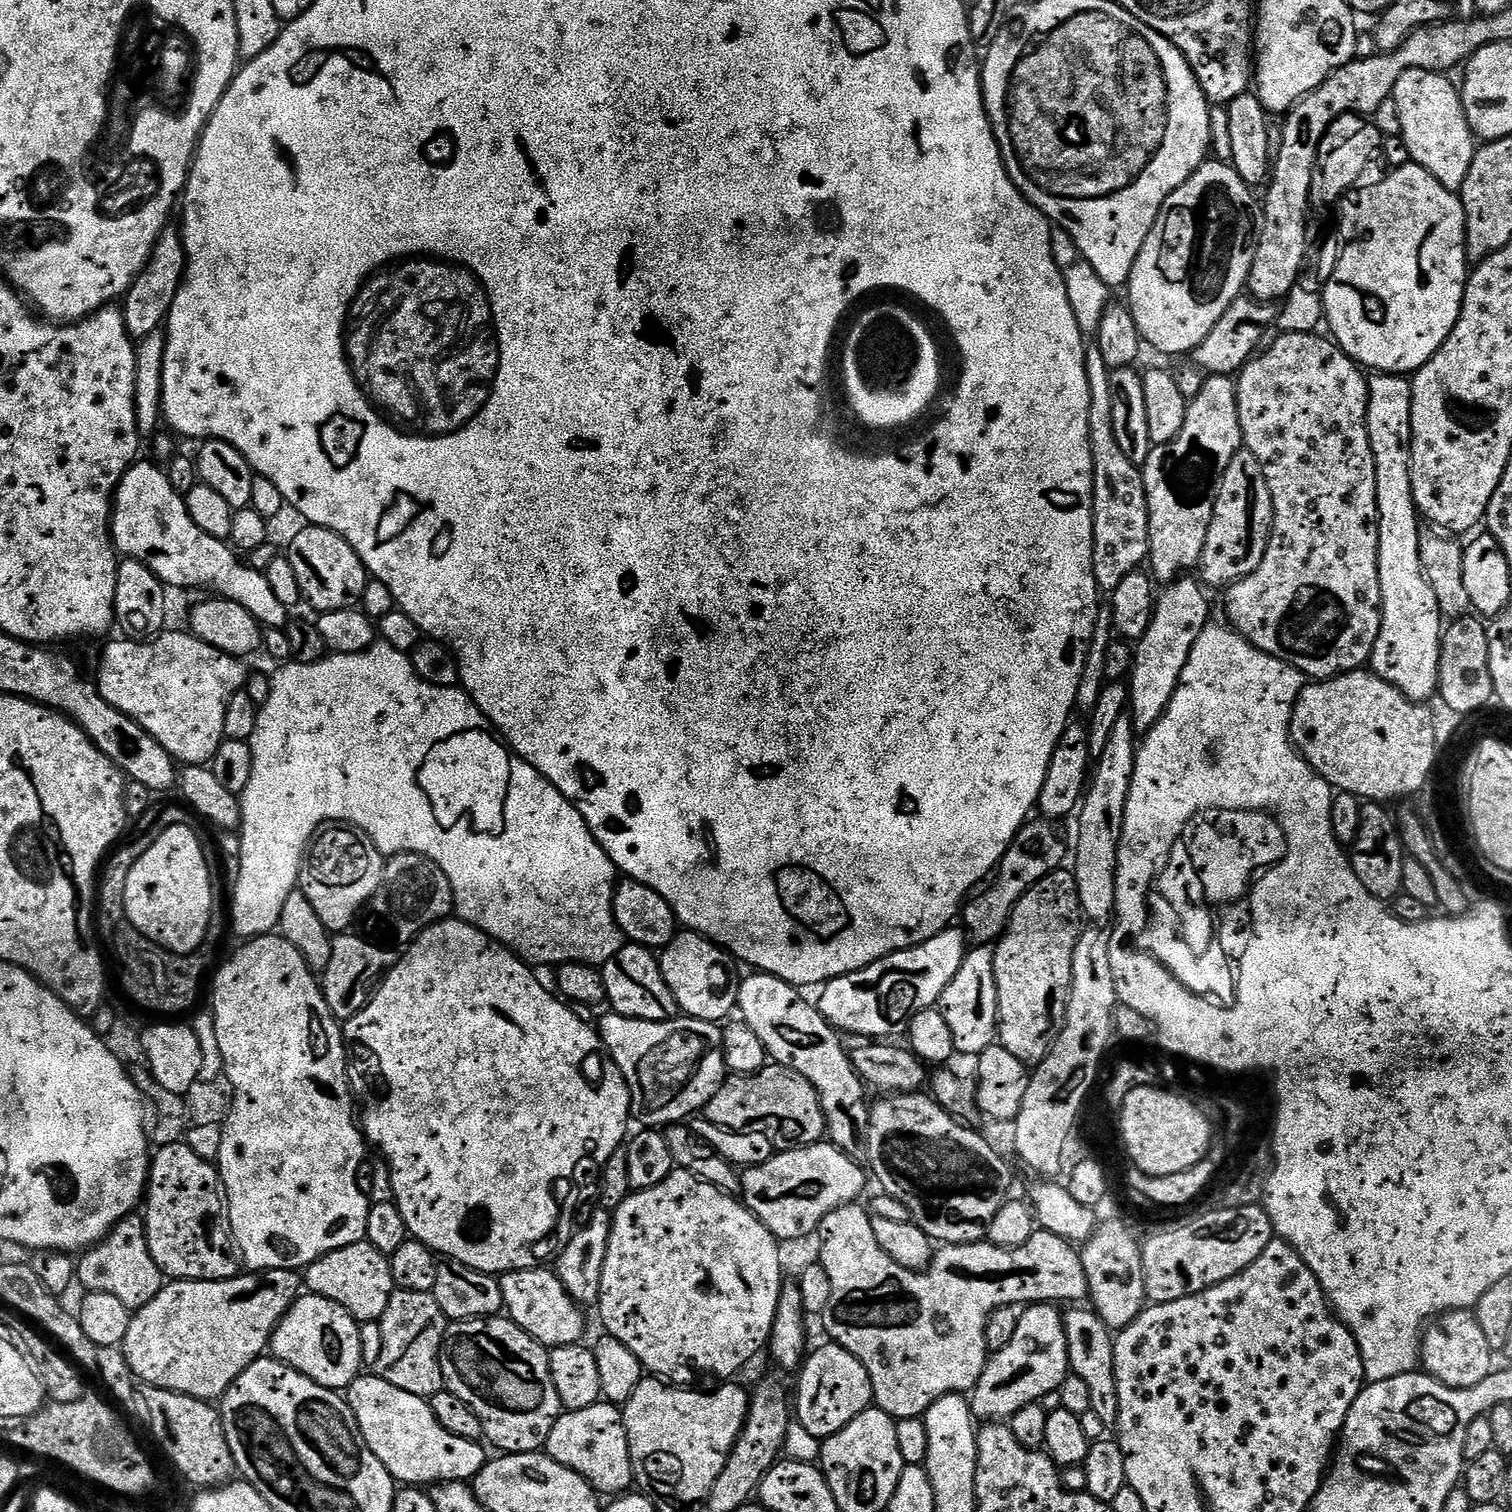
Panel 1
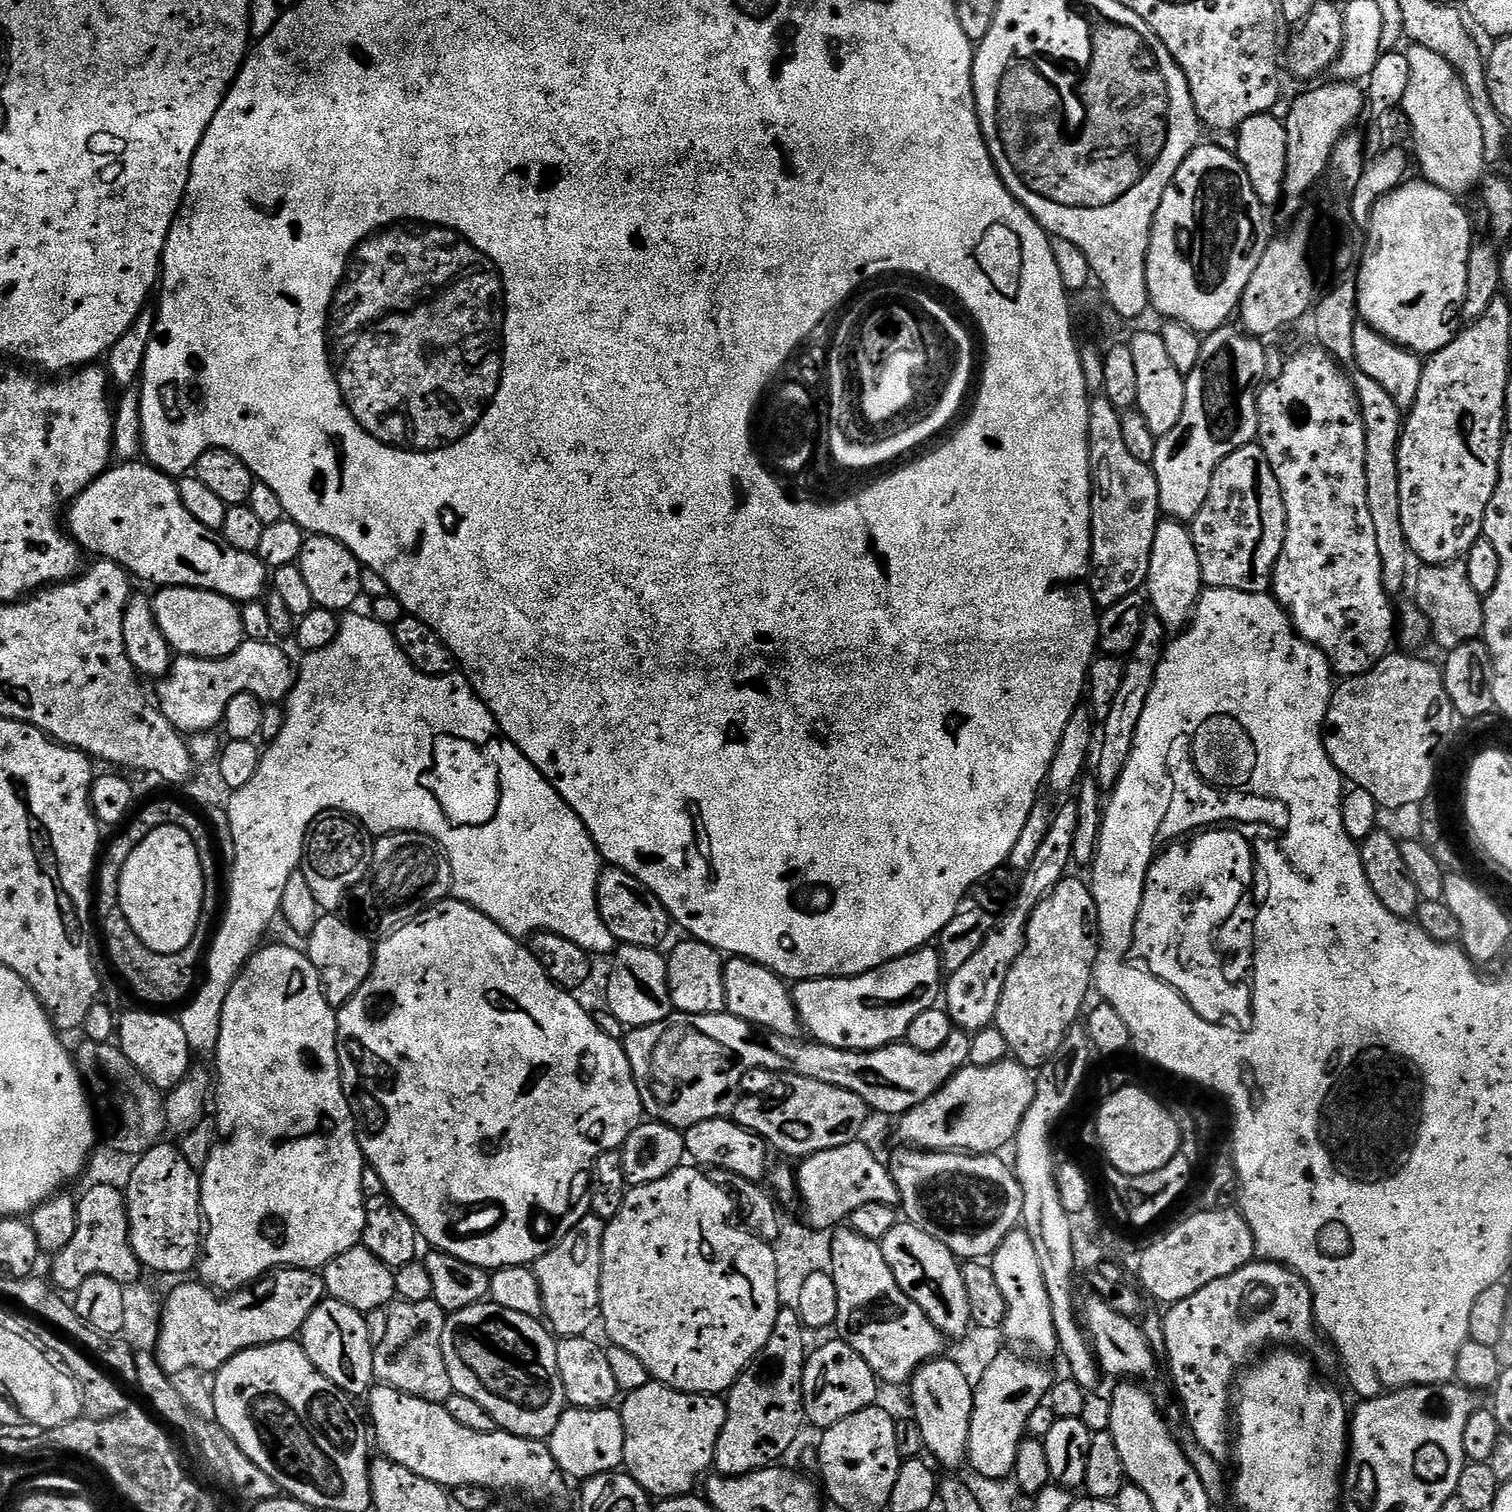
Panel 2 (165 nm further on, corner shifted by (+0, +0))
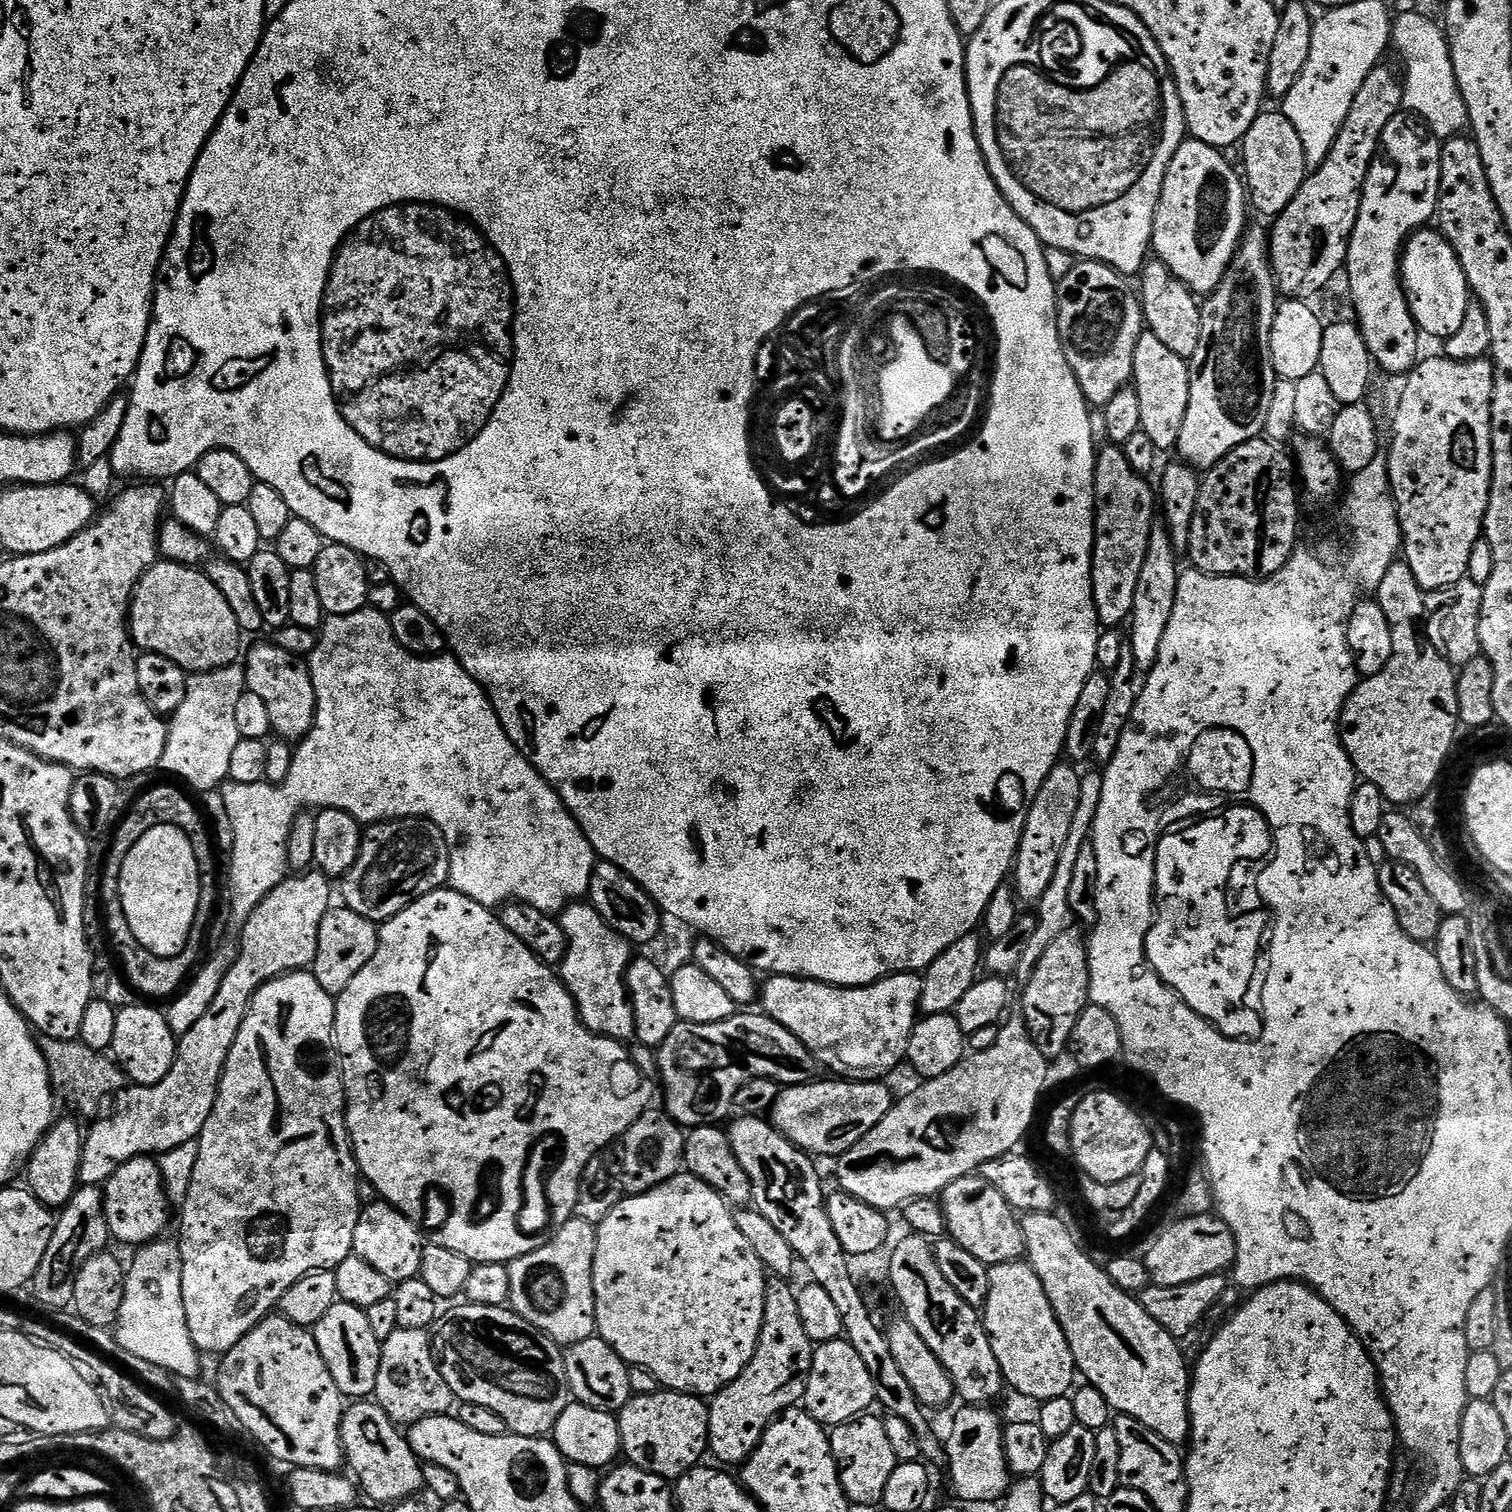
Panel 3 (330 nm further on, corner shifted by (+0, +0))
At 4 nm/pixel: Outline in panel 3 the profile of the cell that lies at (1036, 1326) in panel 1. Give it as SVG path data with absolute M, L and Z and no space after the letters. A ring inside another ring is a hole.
M964 1406L955 1413L954 1434L946 1444L946 1462L952 1470L957 1501L1003 1497L1010 1487L1010 1471L1004 1452L1005 1425L992 1406Z

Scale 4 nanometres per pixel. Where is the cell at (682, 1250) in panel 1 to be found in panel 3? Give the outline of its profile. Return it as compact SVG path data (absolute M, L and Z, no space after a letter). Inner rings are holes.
M677 1174L666 1182L654 1186L649 1192L628 1194L619 1204L607 1209L604 1221L599 1221L596 1230L596 1257L594 1258L594 1294L596 1295L596 1331L622 1357L624 1363L632 1368L645 1368L658 1378L658 1382L674 1392L688 1392L692 1396L711 1398L734 1378L742 1374L742 1370L752 1361L756 1347L760 1341L760 1331L764 1328L764 1295L766 1294L766 1269L754 1254L750 1242L738 1230L736 1217L727 1200L713 1190L706 1182L691 1174Z

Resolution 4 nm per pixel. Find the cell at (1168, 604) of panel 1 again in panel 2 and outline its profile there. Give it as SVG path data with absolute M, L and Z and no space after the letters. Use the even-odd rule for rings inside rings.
M1171 518L1161 519L1154 534L1154 550L1150 550L1146 600L1169 633L1179 633L1191 621L1204 587L1202 566L1198 566L1198 550L1194 550L1189 525Z

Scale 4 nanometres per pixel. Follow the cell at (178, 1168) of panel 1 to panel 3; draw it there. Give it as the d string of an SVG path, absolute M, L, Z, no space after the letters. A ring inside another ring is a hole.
M139 1156L130 1162L123 1164L114 1173L107 1184L103 1185L104 1209L107 1212L108 1230L113 1241L121 1240L124 1244L136 1244L143 1246L152 1243L153 1240L161 1239L168 1228L168 1207L170 1201L168 1192L164 1189L164 1179L160 1173L160 1165L151 1156Z

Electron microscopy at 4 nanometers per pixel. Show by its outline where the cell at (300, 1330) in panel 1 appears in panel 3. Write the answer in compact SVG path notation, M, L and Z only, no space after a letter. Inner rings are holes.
M338 1302L326 1310L326 1318L315 1326L318 1350L340 1391L348 1398L368 1398L378 1382L382 1340L372 1329L372 1320L365 1309Z

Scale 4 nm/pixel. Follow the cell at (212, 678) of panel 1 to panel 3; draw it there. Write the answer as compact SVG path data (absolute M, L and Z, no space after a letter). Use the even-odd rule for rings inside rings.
M274 642L268 644L256 644L243 657L242 665L245 670L245 682L247 691L258 694L258 698L262 698L262 702L268 704L268 709L274 721L274 732L279 739L289 742L299 742L308 735L316 724L316 691L314 690L314 682L308 673L307 663L301 657L290 654L286 650L282 650Z

